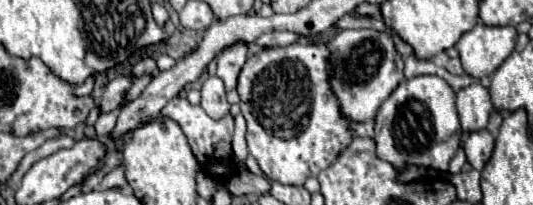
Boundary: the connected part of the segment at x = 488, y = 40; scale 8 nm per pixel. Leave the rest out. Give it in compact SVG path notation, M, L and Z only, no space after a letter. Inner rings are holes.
M479 22L455 44L463 68L473 78L491 76L499 64L515 50L517 32L513 26L485 26Z

